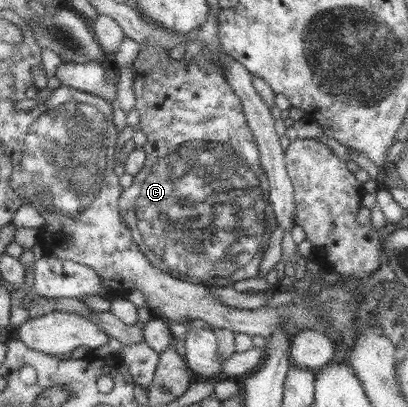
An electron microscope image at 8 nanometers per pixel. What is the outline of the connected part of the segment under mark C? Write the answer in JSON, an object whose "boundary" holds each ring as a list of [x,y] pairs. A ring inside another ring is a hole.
{"boundary":[[[141,44],[136,58],[132,61],[133,74],[131,89],[135,99],[131,109],[131,119],[134,125],[145,134],[145,143],[142,150],[145,152],[145,165],[132,176],[132,183],[127,190],[123,190],[119,199],[119,211],[121,220],[131,231],[132,241],[147,257],[148,262],[158,271],[168,272],[172,277],[178,277],[181,281],[192,284],[202,284],[205,287],[231,286],[239,280],[251,279],[258,275],[261,262],[265,256],[265,249],[272,239],[275,219],[271,202],[268,199],[268,177],[260,166],[259,148],[248,126],[239,97],[235,94],[226,80],[221,66],[216,64],[216,57],[205,50],[199,50],[192,54],[192,59],[173,60],[169,58],[168,50],[161,46],[148,46]]]}

